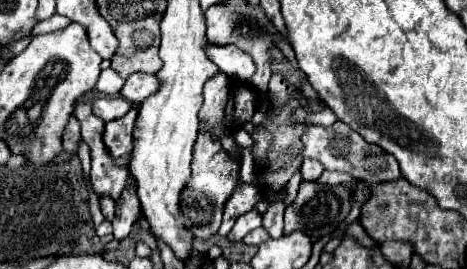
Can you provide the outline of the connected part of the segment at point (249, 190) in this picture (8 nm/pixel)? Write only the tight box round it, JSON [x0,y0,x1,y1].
[219,182,261,236]

